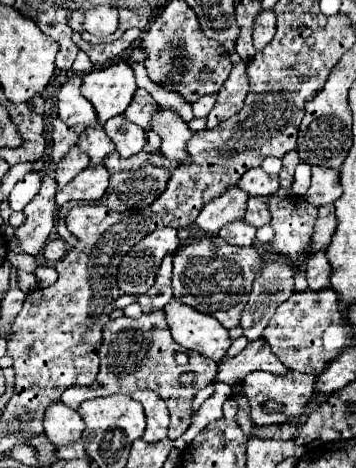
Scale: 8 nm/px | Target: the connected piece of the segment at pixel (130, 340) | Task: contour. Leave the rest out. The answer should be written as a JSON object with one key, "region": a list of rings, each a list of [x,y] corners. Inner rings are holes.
{"region":[[[155,309],[151,313],[143,313],[139,319],[129,319],[129,317],[119,317],[109,321],[103,327],[103,345],[99,349],[99,357],[101,357],[101,371],[97,375],[97,381],[89,387],[71,387],[61,395],[61,401],[71,407],[71,409],[79,409],[79,405],[87,399],[95,399],[95,397],[105,397],[105,395],[113,395],[113,393],[125,393],[131,395],[137,389],[151,389],[155,391],[169,407],[169,413],[173,415],[173,423],[169,425],[169,439],[179,439],[189,423],[191,423],[191,401],[195,397],[195,393],[203,387],[207,387],[209,383],[213,383],[215,375],[217,375],[217,363],[205,359],[203,355],[191,351],[187,353],[187,349],[183,349],[179,343],[173,341],[171,337],[171,327],[167,325],[165,313],[163,309]],[[185,353],[187,355],[187,363],[179,365],[175,355]],[[183,373],[193,373],[195,381],[191,387],[183,387],[179,383],[179,377]]]}

